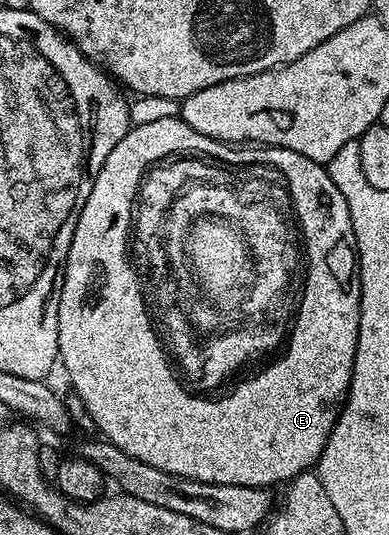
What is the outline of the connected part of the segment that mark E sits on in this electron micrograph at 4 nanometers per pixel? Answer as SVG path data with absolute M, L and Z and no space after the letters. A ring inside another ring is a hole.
M180 117L153 118L150 122L141 122L130 128L111 148L111 156L103 164L99 176L95 176L95 184L91 188L91 196L87 196L87 204L83 204L83 212L79 212L79 220L75 224L75 232L71 240L71 248L65 261L65 279L61 285L59 296L59 344L57 352L60 365L65 365L69 373L72 393L77 394L86 405L86 412L97 425L97 434L102 439L119 448L127 456L135 456L135 460L143 460L143 464L151 464L151 468L163 468L163 472L171 472L180 478L199 480L207 484L239 484L240 486L260 486L273 488L276 482L287 484L295 476L312 471L321 459L323 448L329 439L331 428L337 422L341 407L349 396L349 385L355 364L355 348L359 340L359 316L361 315L361 271L357 268L357 245L355 232L351 228L351 212L347 212L347 200L335 188L328 169L322 163L311 160L299 152L284 150L278 146L261 146L260 148L242 148L237 144L217 142L214 138L195 132ZM169 150L209 150L209 154L217 154L217 158L237 158L237 162L277 162L289 178L293 178L293 198L297 198L297 210L301 210L301 218L305 218L305 234L309 234L309 254L313 254L313 278L309 278L309 298L305 298L305 310L301 310L301 326L297 326L297 334L293 334L293 350L289 350L289 358L285 362L277 362L269 374L261 374L257 382L249 379L249 386L241 386L237 390L237 398L229 398L229 402L193 402L193 398L185 398L181 390L177 390L177 382L169 378L169 370L165 370L165 358L161 358L161 350L157 350L157 342L153 342L153 334L149 334L149 322L145 322L145 310L141 310L141 294L137 294L137 278L133 278L133 270L129 270L129 262L125 262L125 222L129 222L129 198L133 198L133 186L137 186L137 174L141 174L141 166L149 162L149 158L161 158L161 154L169 154Z

